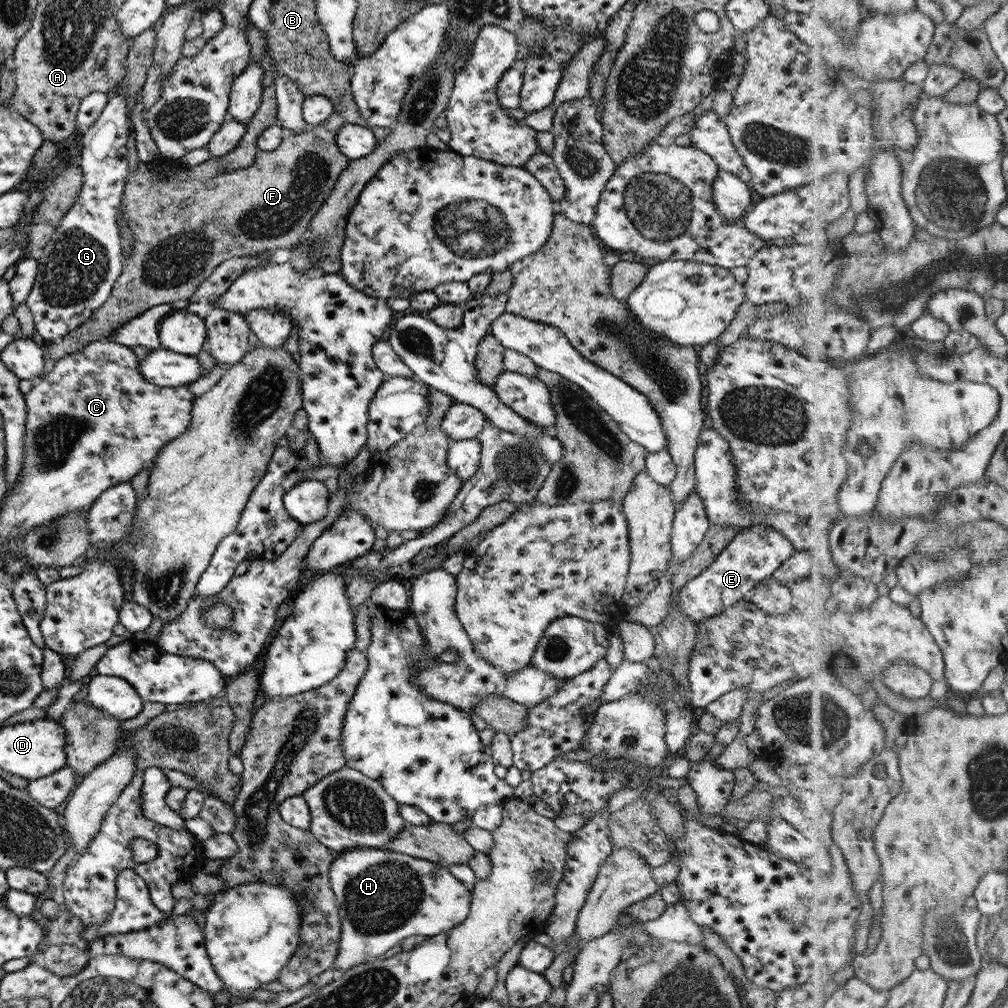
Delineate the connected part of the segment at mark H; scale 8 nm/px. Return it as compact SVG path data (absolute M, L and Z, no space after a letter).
M359 848L351 851L343 851L336 855L329 865L328 881L330 889L333 891L334 900L338 910L338 917L340 920L340 939L338 942L337 956L335 957L334 963L330 967L334 967L335 976L342 973L343 971L349 970L349 967L355 966L361 963L364 958L369 956L375 956L376 958L382 958L383 953L389 948L393 948L397 942L407 938L407 936L425 936L432 937L442 932L447 932L453 928L456 924L459 924L468 913L469 910L469 897L470 891L466 889L460 882L458 882L448 869L442 867L440 864L423 860L422 858L415 858L407 856L407 854L401 854L400 852L393 852L383 848L379 849L365 849Z

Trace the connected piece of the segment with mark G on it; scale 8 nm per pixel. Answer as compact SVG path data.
M121 81L109 93L109 99L103 107L103 111L97 116L93 125L87 127L83 133L78 164L83 173L81 190L79 190L75 202L72 202L56 224L51 238L41 250L42 254L37 261L38 271L33 286L24 300L33 319L36 338L41 342L57 341L64 334L85 322L91 313L107 300L112 284L122 271L121 242L123 240L120 237L115 218L128 174L125 144L130 130L127 126L127 118L125 118L126 96L122 93L124 90L119 87L121 87Z

